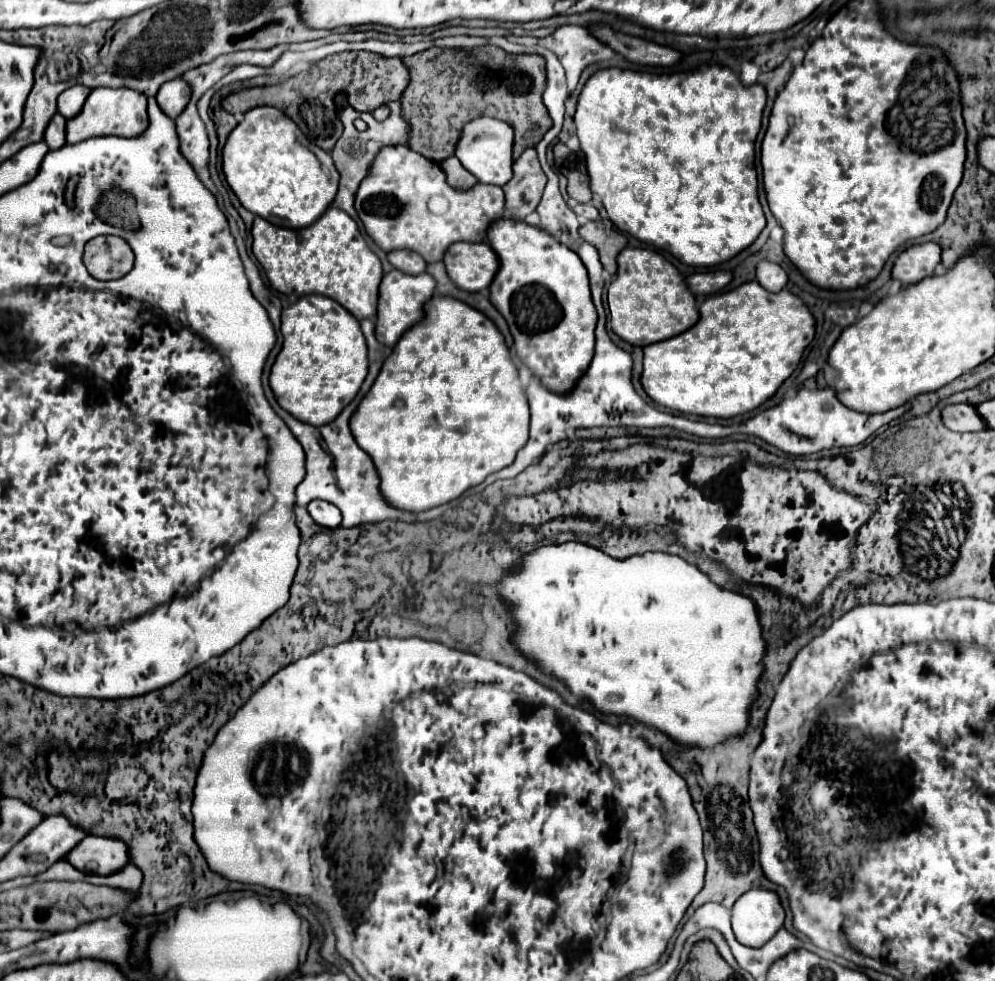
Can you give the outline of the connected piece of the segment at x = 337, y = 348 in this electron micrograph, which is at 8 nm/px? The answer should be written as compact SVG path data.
M306 295L282 311L284 343L270 371L270 387L282 409L308 425L330 423L358 393L368 373L360 323L324 295Z

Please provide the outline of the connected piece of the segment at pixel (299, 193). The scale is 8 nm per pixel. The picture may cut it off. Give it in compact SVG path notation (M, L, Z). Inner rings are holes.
M256 107L244 115L244 119L228 135L228 141L222 149L222 171L244 209L272 225L288 229L312 225L332 205L332 199L338 191L338 171L330 155L318 147L312 149L310 143L300 135L298 125L276 107Z

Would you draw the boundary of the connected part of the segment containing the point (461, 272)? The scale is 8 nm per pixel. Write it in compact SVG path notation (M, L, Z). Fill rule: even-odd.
M454 243L444 255L444 263L452 283L470 293L488 289L500 267L498 255L488 243Z

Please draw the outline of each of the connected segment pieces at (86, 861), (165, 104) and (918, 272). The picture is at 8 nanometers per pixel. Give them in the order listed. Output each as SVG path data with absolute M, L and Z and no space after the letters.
M88 835L78 843L78 847L72 849L72 853L68 853L66 861L80 871L110 875L130 863L130 849L122 839Z
M174 79L172 83L164 83L164 87L160 87L160 91L156 95L160 109L170 119L176 119L184 111L188 99L190 99L190 87L182 79Z
M936 243L914 245L898 255L892 269L892 279L898 279L904 287L908 287L932 277L936 265L940 265L940 247Z

